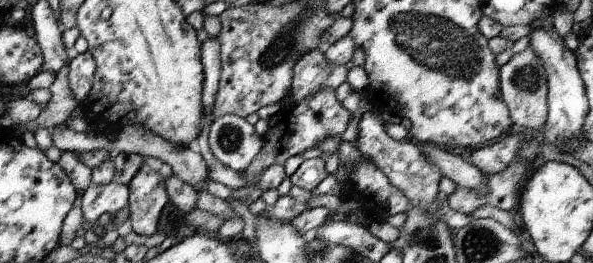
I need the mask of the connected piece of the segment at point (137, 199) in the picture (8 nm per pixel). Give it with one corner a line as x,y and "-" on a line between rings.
148,159
128,184
131,195
128,203
129,219
137,235
150,237
157,233
159,215
169,201
162,174
169,173
171,169
156,159

